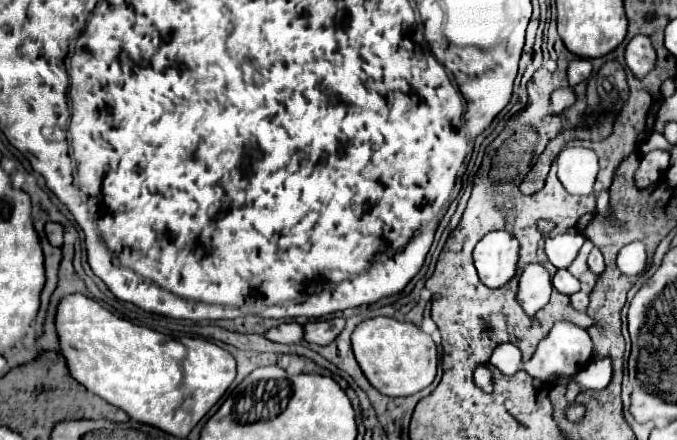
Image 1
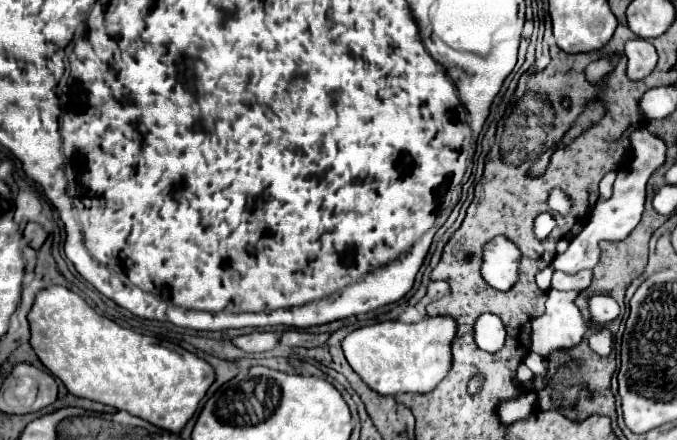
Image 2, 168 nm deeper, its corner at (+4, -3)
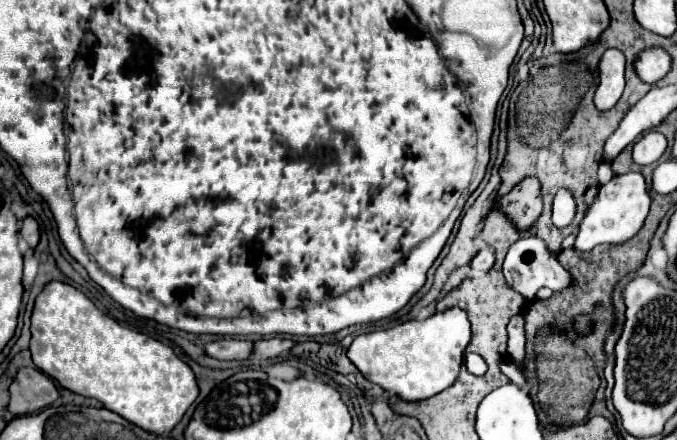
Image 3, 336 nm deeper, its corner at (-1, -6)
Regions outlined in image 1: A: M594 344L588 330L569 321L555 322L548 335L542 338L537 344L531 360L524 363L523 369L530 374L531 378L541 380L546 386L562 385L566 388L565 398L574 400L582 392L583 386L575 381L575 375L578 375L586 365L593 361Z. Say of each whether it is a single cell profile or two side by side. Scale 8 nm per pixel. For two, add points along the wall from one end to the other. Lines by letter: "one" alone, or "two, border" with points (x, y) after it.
A: one

